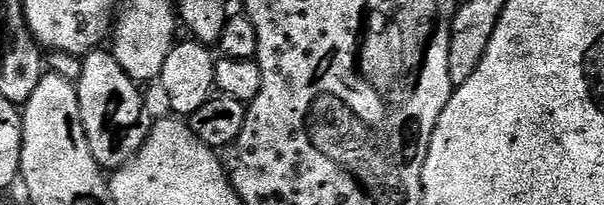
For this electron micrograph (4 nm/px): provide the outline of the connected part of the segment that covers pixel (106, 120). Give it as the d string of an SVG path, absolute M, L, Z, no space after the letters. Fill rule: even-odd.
M97 49L83 56L82 77L76 82L78 93L78 109L82 117L82 125L86 129L86 141L90 141L90 153L105 169L115 169L129 163L139 153L146 141L150 127L144 124L144 99L140 96L141 88L129 77L126 69L118 65L116 56L108 49Z

